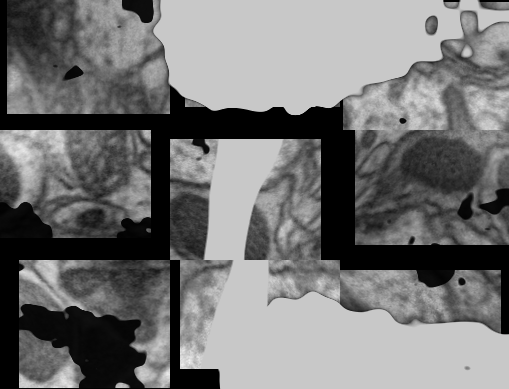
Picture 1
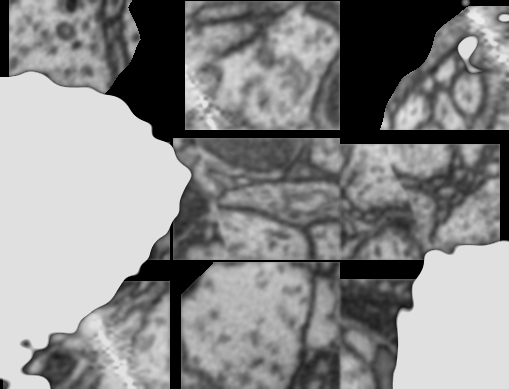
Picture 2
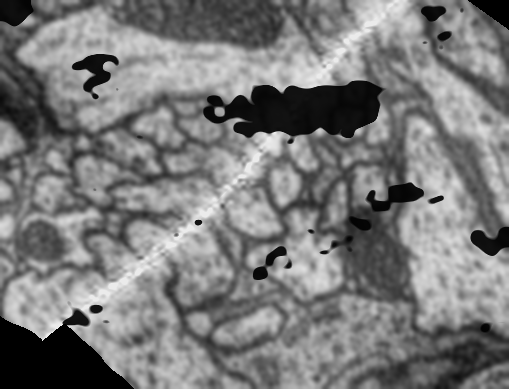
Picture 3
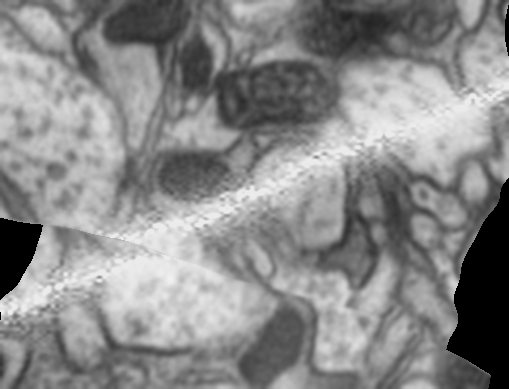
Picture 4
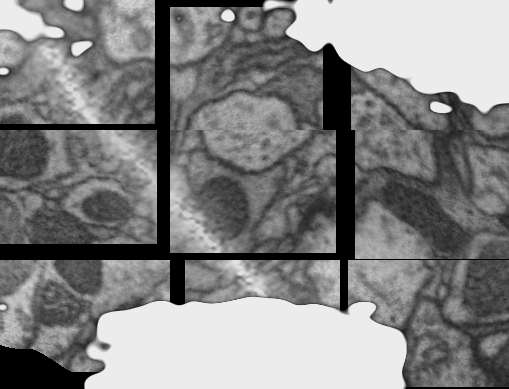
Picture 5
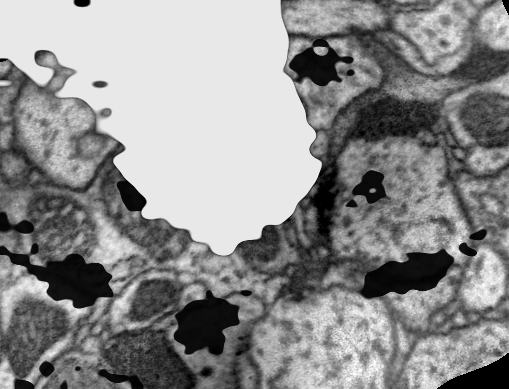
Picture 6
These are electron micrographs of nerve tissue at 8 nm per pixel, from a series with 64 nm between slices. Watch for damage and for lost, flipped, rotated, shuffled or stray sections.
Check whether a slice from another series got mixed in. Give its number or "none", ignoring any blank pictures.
3

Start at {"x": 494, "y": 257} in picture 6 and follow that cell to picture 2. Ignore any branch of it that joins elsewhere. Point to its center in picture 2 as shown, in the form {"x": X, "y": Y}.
{"x": 335, "y": 244}

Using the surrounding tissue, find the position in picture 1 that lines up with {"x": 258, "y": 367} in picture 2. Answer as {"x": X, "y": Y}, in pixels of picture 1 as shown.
{"x": 102, "y": 48}

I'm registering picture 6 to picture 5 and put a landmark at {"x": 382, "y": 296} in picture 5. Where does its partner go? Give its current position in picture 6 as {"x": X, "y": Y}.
{"x": 418, "y": 202}

